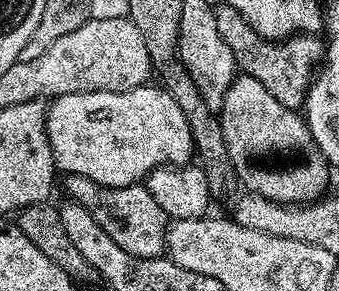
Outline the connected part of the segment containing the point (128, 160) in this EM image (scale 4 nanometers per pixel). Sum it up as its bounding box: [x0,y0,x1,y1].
[44,84,194,189]

